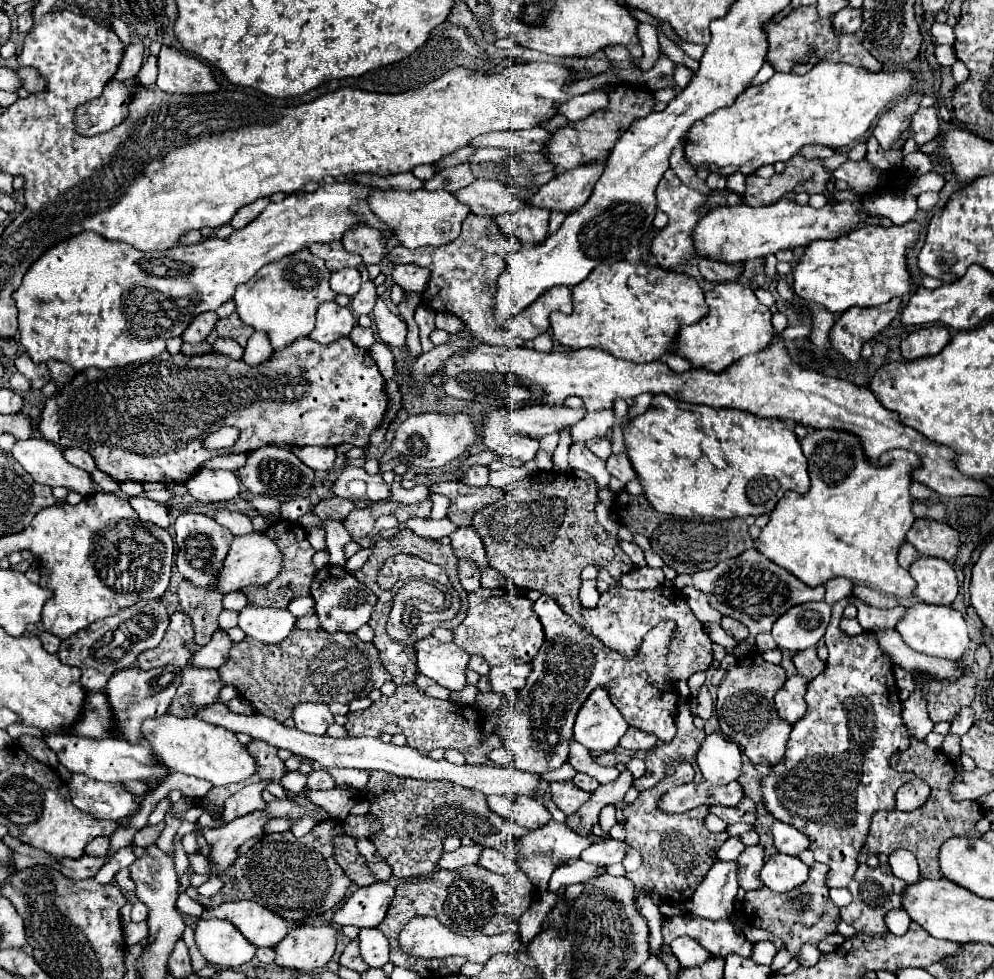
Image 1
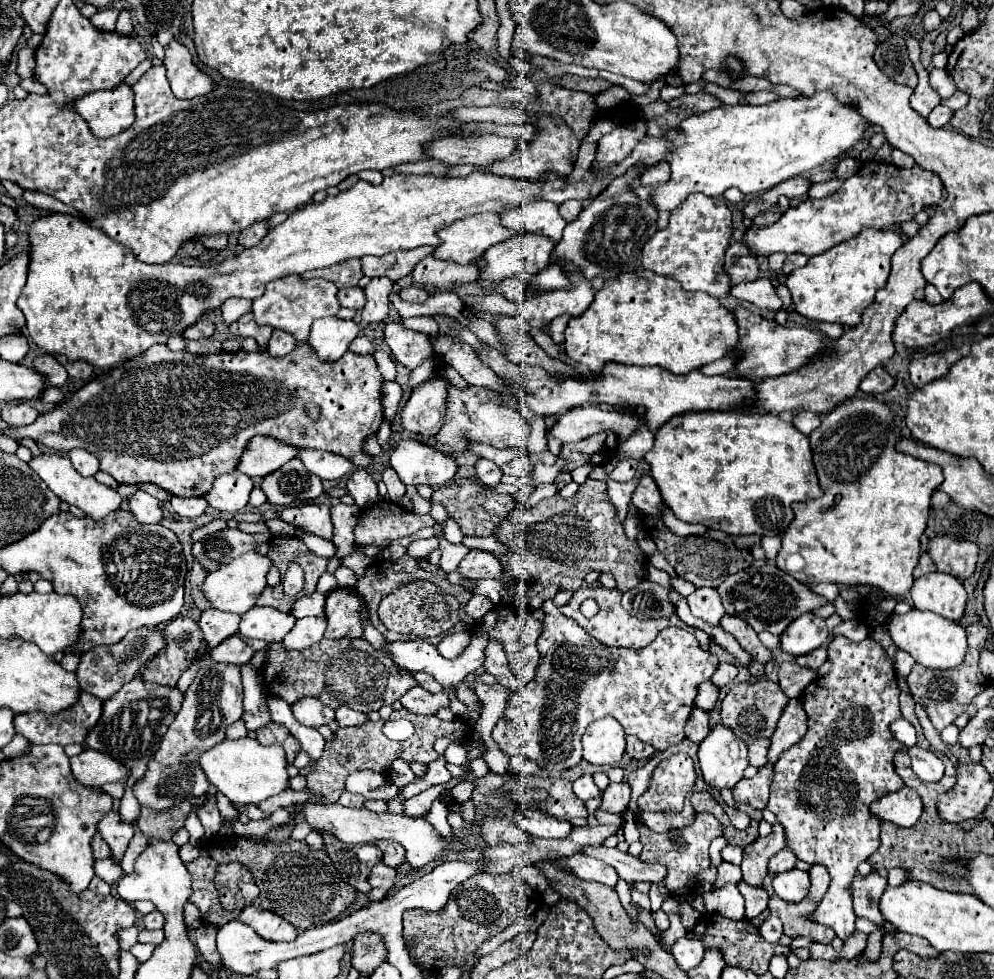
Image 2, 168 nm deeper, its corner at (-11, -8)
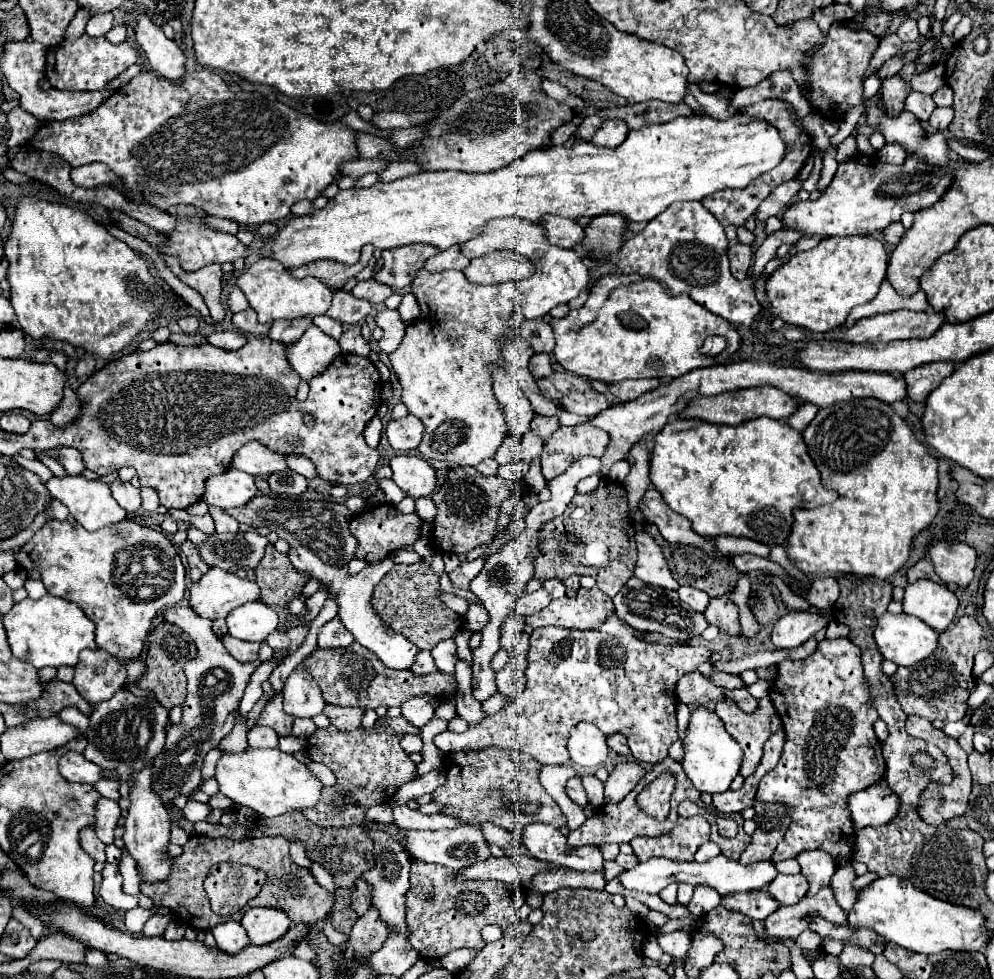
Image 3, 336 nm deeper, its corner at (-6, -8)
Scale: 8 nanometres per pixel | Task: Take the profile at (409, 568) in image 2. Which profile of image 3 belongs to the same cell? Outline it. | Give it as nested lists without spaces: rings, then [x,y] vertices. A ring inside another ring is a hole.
[[[418,561],[414,565],[396,565],[374,587],[372,607],[390,629],[410,639],[418,649],[434,649],[438,641],[450,639],[460,631],[460,627],[464,627],[464,619],[446,607],[438,597],[442,593],[438,581],[438,575],[434,575],[424,561]]]

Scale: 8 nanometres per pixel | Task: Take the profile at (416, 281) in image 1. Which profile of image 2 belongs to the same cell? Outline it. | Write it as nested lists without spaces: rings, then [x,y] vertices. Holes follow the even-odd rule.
[[[433,255],[425,257],[413,269],[413,281],[421,285],[431,285],[437,291],[451,291],[457,283],[471,283],[479,277],[477,265],[457,265],[453,261],[443,261]]]

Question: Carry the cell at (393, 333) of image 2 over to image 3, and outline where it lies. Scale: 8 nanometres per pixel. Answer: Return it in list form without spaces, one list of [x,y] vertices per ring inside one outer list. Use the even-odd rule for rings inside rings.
[[[424,269],[412,281],[412,293],[420,303],[420,317],[414,325],[406,327],[406,335],[396,351],[388,355],[392,369],[402,385],[402,401],[408,407],[408,413],[422,419],[426,431],[418,451],[426,459],[440,459],[450,461],[454,465],[476,465],[486,457],[492,457],[504,437],[510,433],[504,407],[496,401],[492,391],[492,377],[486,369],[488,363],[502,365],[500,359],[500,343],[498,337],[506,333],[516,333],[520,339],[528,341],[534,351],[538,353],[552,353],[554,349],[554,333],[552,325],[544,319],[526,319],[522,325],[514,325],[510,319],[510,311],[514,309],[514,301],[520,299],[520,291],[516,289],[514,281],[496,283],[496,285],[478,285],[470,283],[464,273],[460,271],[442,271],[442,273],[428,273]]]

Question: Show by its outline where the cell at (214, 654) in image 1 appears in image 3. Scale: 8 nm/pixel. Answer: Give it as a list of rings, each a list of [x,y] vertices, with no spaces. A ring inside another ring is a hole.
[[[224,635],[222,637],[222,643],[224,643],[226,651],[234,659],[238,659],[238,661],[254,661],[254,659],[258,659],[258,649],[260,649],[258,643],[240,641],[240,639],[234,639],[232,635]]]

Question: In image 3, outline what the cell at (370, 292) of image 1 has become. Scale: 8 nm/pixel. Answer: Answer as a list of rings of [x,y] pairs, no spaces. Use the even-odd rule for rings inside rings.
[[[368,279],[368,281],[358,283],[358,285],[352,289],[352,295],[360,297],[360,299],[366,299],[366,301],[370,301],[372,305],[376,305],[376,303],[382,303],[384,299],[388,299],[388,297],[392,295],[392,289],[390,289],[388,285],[376,283],[374,279]]]

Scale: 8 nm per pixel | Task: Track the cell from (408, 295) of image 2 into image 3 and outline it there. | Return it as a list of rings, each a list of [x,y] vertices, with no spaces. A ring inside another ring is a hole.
[[[406,293],[406,295],[402,295],[402,303],[400,303],[398,311],[400,311],[402,321],[412,321],[420,315],[420,305],[412,293]]]

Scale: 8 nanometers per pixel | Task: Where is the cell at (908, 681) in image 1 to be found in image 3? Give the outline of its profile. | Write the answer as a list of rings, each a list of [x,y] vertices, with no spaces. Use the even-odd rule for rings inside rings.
[[[908,715],[906,719],[906,731],[908,735],[912,737],[920,737],[924,741],[930,741],[930,743],[936,743],[944,755],[948,757],[948,763],[954,771],[954,781],[950,785],[936,785],[936,783],[930,783],[930,787],[924,789],[924,793],[920,795],[920,803],[918,803],[918,811],[920,811],[920,817],[928,823],[928,825],[942,825],[946,823],[948,819],[952,817],[960,817],[966,813],[968,809],[968,797],[972,793],[972,775],[970,775],[970,767],[968,767],[968,755],[966,751],[960,747],[960,743],[956,739],[950,739],[946,737],[940,729],[934,729],[930,721],[918,717],[918,715]]]

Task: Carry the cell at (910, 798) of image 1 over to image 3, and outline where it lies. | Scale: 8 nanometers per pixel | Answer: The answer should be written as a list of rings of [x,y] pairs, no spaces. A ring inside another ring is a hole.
[[[882,781],[856,795],[848,797],[848,807],[852,811],[852,821],[856,829],[868,825],[884,825],[890,823],[900,811],[898,795]]]

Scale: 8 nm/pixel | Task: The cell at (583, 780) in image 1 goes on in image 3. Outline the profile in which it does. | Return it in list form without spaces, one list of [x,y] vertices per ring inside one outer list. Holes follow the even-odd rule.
[[[580,777],[568,779],[568,783],[566,783],[566,793],[568,793],[568,797],[570,797],[574,803],[578,803],[578,805],[582,805],[582,807],[588,803],[588,797],[586,797],[586,791],[584,791],[584,787],[582,787]]]

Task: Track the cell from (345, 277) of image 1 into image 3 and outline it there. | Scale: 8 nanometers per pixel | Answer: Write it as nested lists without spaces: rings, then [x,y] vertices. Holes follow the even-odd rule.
[[[340,289],[334,293],[334,299],[332,299],[332,305],[330,309],[326,311],[328,317],[332,319],[338,319],[340,323],[348,323],[348,325],[354,325],[358,323],[360,319],[368,317],[372,311],[372,305],[364,299],[358,299],[354,297],[352,293]]]

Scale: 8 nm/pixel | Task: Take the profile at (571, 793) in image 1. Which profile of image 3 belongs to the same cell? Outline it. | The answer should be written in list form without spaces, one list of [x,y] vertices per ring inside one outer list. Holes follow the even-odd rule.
[[[480,749],[480,751],[458,751],[450,753],[446,759],[446,783],[434,791],[434,801],[440,801],[446,805],[444,813],[470,821],[492,821],[494,825],[516,831],[532,821],[550,823],[554,827],[566,825],[566,815],[560,811],[556,801],[546,793],[538,779],[538,769],[542,765],[536,763],[530,755],[524,755],[520,751],[512,749]],[[490,789],[502,789],[506,793],[506,799],[494,801],[490,799]],[[526,797],[532,797],[532,803],[526,801]]]

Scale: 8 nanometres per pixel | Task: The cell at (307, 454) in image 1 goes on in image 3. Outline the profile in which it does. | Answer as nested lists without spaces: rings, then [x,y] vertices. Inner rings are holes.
[[[288,455],[288,457],[286,457],[286,463],[288,463],[288,467],[290,467],[292,471],[296,471],[296,473],[308,477],[308,479],[318,477],[316,465],[310,463],[310,459],[306,459],[306,457],[302,457],[302,455]]]

